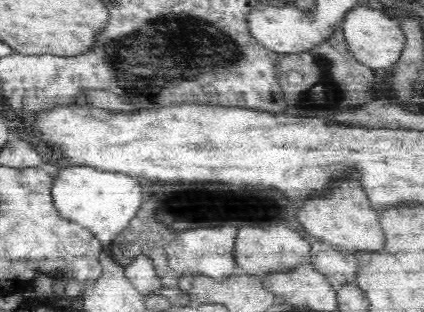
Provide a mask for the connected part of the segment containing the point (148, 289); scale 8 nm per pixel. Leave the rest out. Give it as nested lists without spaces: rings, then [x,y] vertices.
[[[136,254],[128,264],[124,266],[124,273],[130,279],[142,296],[159,295],[162,289],[160,276],[153,258],[146,254]]]

